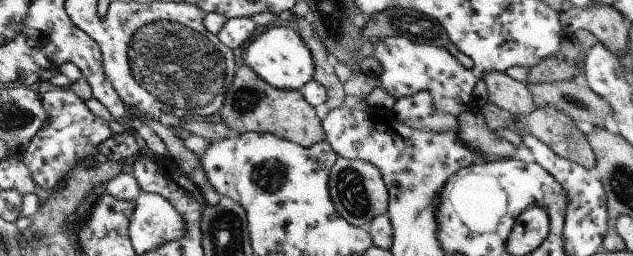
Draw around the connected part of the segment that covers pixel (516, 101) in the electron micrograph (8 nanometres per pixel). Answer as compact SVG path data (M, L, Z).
M486 71L481 79L486 84L488 100L497 107L522 115L535 109L525 82L508 77L504 71Z

